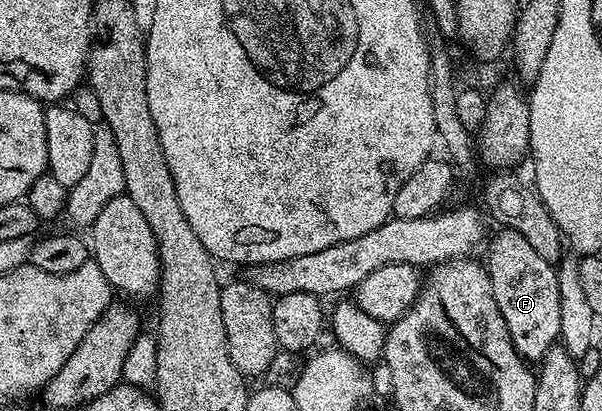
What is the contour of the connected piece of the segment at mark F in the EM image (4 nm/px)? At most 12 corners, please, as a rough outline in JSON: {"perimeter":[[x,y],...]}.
{"perimeter":[[525,236],[486,248],[514,348],[544,359],[560,337],[557,267]]}

